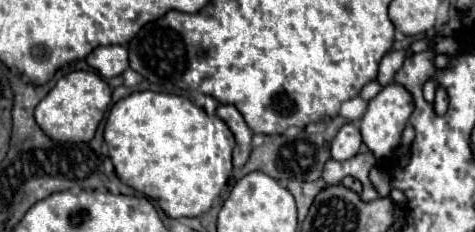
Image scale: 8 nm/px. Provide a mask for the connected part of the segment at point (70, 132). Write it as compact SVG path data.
M71 72L65 74L55 88L37 104L35 120L51 136L53 140L67 140L67 142L89 142L95 136L99 122L105 116L105 110L111 102L111 88L109 84L97 76L95 72Z

